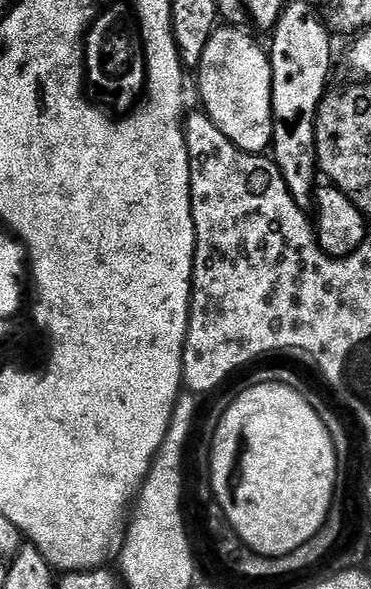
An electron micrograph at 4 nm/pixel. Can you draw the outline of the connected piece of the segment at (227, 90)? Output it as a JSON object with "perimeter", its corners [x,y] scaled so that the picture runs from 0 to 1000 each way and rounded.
{"perimeter":[[[623,42],[577,49],[569,68],[547,85],[539,109],[526,115],[531,149],[555,190],[574,211],[612,231],[633,250],[677,261],[712,260],[736,239],[736,109],[722,87],[714,87],[677,65],[663,49]]]}

